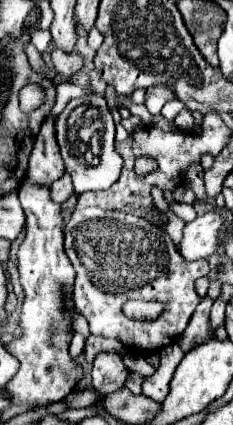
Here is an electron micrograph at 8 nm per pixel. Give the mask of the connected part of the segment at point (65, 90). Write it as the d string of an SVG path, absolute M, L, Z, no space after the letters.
M66 82L59 84L57 87L55 105L53 106L47 118L50 118L52 116L54 117L59 116L66 107L66 104L72 98L78 98L80 96L88 96L88 94L91 93L93 93L93 91L90 88L83 87L75 83Z

